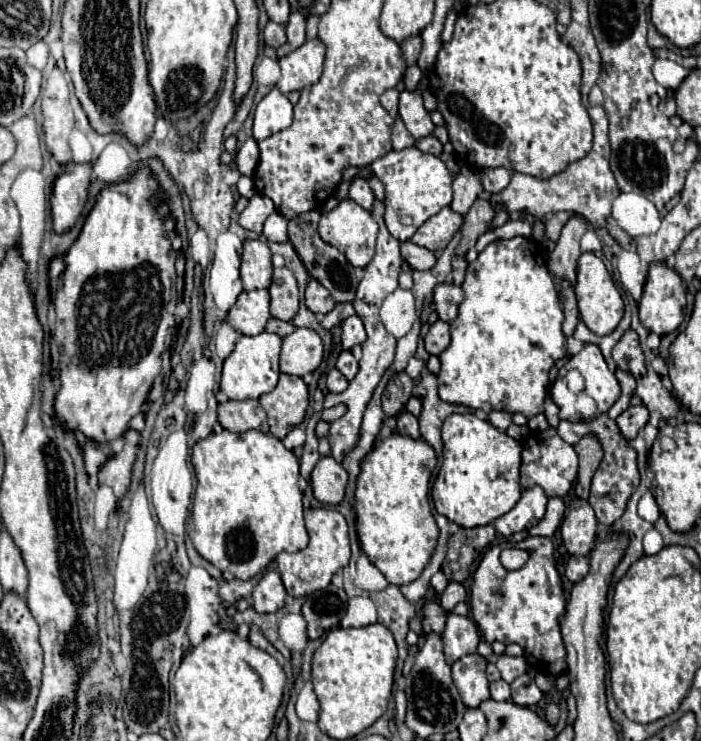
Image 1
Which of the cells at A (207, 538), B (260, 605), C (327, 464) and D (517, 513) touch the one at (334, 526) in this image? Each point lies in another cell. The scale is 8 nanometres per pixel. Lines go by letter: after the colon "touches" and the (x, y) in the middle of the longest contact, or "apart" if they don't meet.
A: touches (299, 549)
B: touches (282, 581)
C: touches (326, 505)
D: apart

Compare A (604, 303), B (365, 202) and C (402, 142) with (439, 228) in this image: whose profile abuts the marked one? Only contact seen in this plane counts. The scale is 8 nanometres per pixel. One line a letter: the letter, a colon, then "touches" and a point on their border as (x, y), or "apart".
A: apart
B: apart
C: apart

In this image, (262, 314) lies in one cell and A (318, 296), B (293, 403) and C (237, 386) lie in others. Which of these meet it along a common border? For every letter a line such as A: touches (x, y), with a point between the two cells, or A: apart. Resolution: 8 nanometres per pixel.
A: apart
B: apart
C: touches (251, 335)

